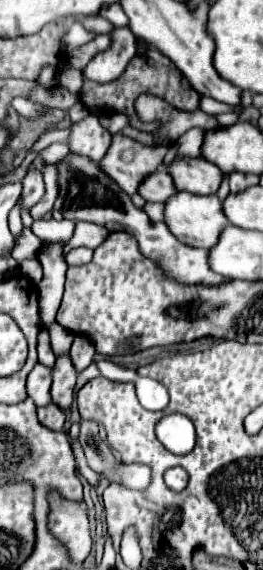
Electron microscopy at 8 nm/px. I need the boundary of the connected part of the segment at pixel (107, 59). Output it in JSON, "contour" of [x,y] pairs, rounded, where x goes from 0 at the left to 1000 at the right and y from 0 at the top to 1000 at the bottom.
{"contour":[[[487,47],[426,51],[418,65],[426,65],[418,82],[357,96],[350,107],[312,125],[316,133],[342,142],[418,146],[449,139],[471,128],[494,104],[525,93],[532,68],[517,68],[517,61]]]}

